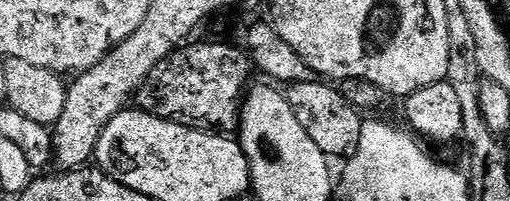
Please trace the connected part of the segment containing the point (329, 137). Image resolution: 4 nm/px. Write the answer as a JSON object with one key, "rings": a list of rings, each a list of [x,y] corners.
{"rings":[[[311,79],[298,81],[295,85],[289,86],[285,94],[292,112],[296,114],[296,120],[300,122],[300,127],[308,131],[312,143],[316,143],[316,147],[320,147],[320,151],[324,151],[327,158],[347,159],[353,156],[360,144],[364,117],[359,110],[350,106],[348,99],[344,99],[341,88],[322,79]]]}

